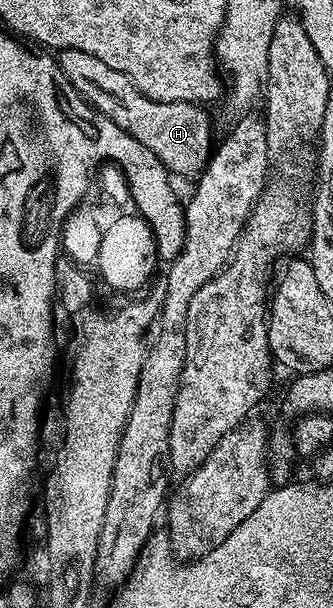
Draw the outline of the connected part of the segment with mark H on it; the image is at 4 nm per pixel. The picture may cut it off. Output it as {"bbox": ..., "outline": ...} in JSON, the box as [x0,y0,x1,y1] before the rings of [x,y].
{"bbox":[58,49,214,177],"outline":[[[66,49],[65,51],[59,52],[58,62],[60,65],[61,76],[66,80],[67,86],[72,87],[97,111],[97,116],[109,119],[111,123],[121,128],[130,137],[138,140],[143,147],[150,149],[150,153],[154,153],[154,157],[158,157],[158,161],[168,170],[173,176],[176,175],[192,175],[191,177],[199,176],[200,172],[204,170],[208,165],[209,158],[214,150],[214,139],[212,143],[212,123],[208,120],[208,115],[203,106],[195,103],[159,103],[154,101],[150,97],[146,97],[134,86],[130,81],[130,77],[126,77],[126,73],[118,73],[118,69],[110,69],[110,65],[106,65],[106,61],[98,61],[98,57],[90,57],[90,53],[82,53],[82,49]]]}

